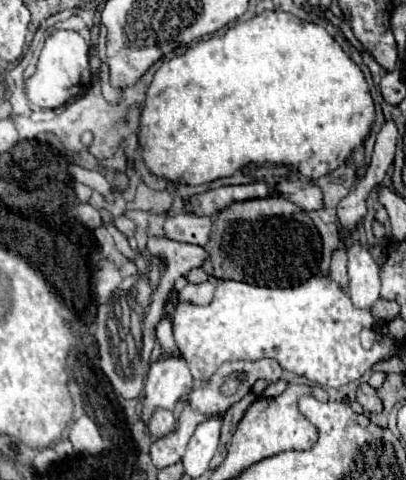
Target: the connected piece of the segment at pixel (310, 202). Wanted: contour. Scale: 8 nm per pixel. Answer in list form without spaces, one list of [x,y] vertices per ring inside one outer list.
[[[283,179],[281,183],[275,185],[277,193],[289,201],[293,201],[295,205],[299,205],[305,211],[315,211],[319,209],[321,203],[321,189],[317,185],[313,185],[311,181],[289,181]]]

